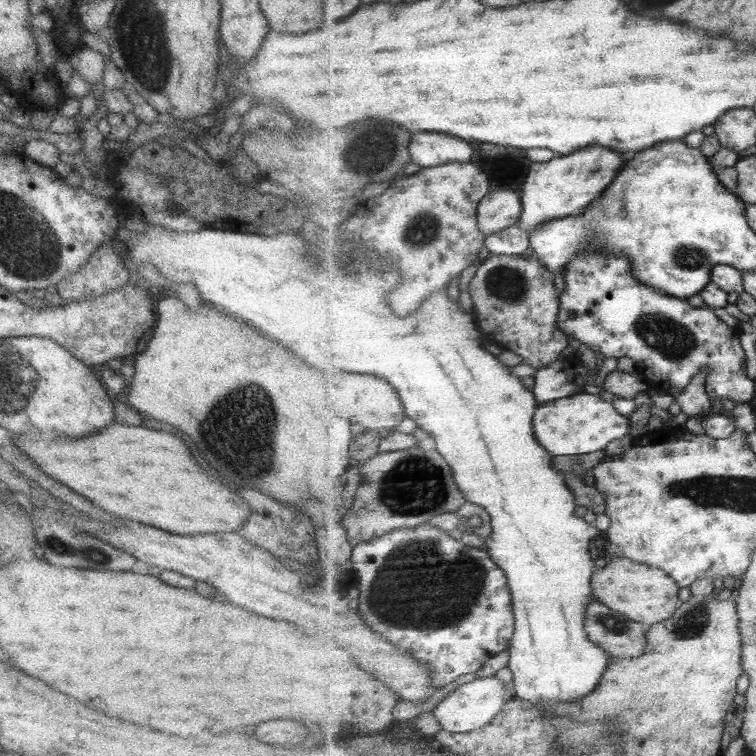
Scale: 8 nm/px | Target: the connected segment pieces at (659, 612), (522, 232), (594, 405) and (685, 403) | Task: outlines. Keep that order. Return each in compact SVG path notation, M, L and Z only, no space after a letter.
M618 558L608 563L606 570L597 570L592 578L592 586L595 599L648 628L670 620L683 604L680 600L681 586L674 577L656 566L632 562L629 559Z
M518 224L502 232L490 234L486 240L486 247L494 254L523 255L532 248L532 239L530 239L529 230Z
M578 393L541 404L534 418L538 441L554 456L576 456L606 450L614 440L632 435L630 417L616 410L616 406L601 395Z
M708 370L698 372L698 376L694 378L686 391L674 397L674 401L681 407L682 412L690 416L698 416L698 414L709 416L713 414L714 401L712 401L712 395L706 389L708 375L710 375Z

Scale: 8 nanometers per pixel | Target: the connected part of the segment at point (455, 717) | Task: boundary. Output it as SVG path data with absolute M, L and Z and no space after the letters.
M495 676L479 678L468 682L452 692L434 709L435 717L444 730L453 733L469 733L490 724L503 710L508 701L516 698L508 697L511 687Z

